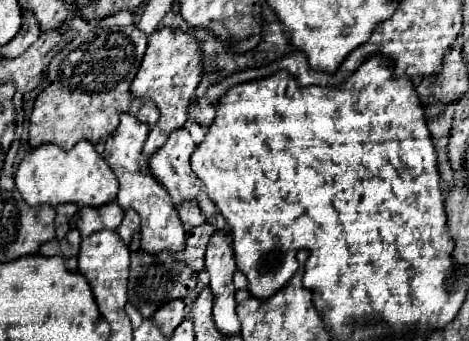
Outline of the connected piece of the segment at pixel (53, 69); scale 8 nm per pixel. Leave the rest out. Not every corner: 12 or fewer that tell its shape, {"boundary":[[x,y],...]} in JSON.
{"boundary":[[134,24],[78,34],[52,58],[30,146],[96,144],[132,108]]}

